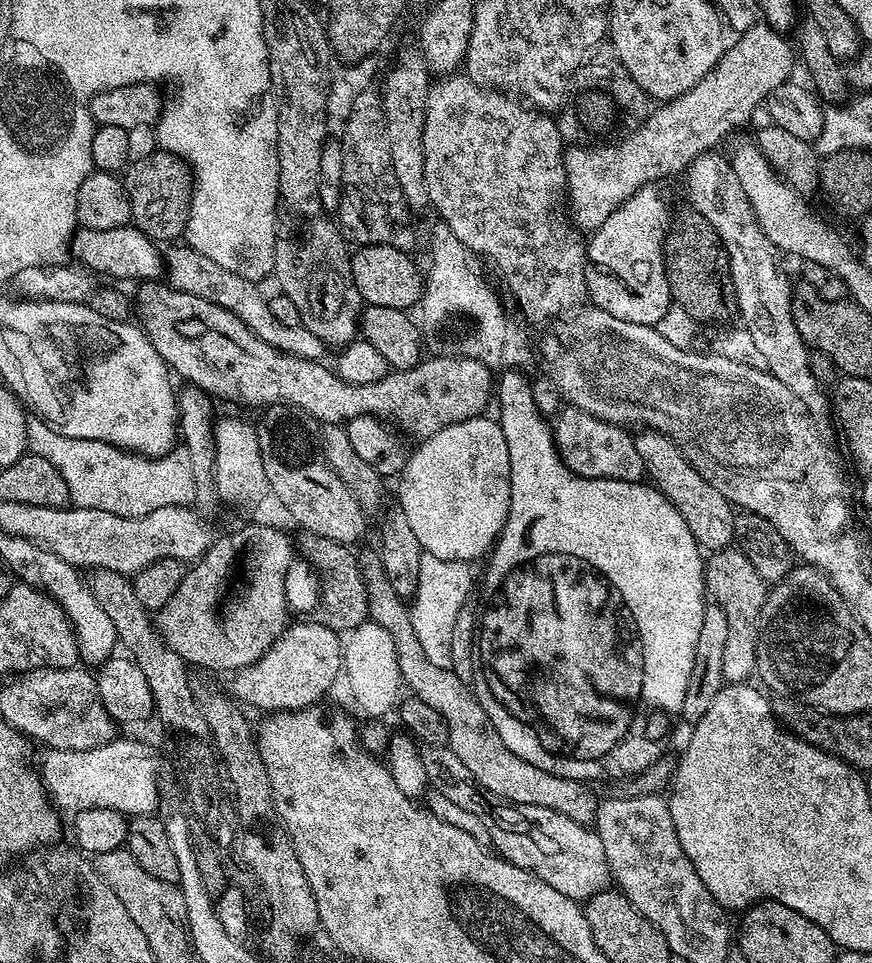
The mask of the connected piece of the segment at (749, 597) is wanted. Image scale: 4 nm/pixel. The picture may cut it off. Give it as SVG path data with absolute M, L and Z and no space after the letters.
M729 546L711 553L704 561L704 587L707 595L720 607L726 618L728 633L726 634L726 646L722 650L722 674L725 684L743 684L751 681L757 675L756 651L762 635L760 630L760 611L764 605L764 599L768 597L769 585L759 577L754 566L751 565L746 554L739 547Z

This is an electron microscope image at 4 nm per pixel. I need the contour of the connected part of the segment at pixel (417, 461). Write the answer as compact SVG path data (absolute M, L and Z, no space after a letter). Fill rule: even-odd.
M481 414L469 420L454 422L454 426L446 426L433 436L423 437L417 443L420 445L411 449L399 474L400 485L396 488L396 496L400 499L397 500L398 506L402 514L406 514L425 553L434 558L473 562L495 545L504 529L510 506L510 458L506 454L506 438L502 438L499 423L486 417Z

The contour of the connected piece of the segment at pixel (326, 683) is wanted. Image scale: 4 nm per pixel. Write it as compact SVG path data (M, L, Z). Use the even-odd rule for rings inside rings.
M315 618L304 620L301 624L294 624L285 627L284 632L276 639L275 644L269 645L262 658L239 669L231 677L233 680L230 692L237 701L245 700L250 707L261 708L261 713L271 714L274 712L297 712L300 708L309 708L311 704L321 703L329 695L332 682L343 667L341 635L330 630L330 626L321 624Z

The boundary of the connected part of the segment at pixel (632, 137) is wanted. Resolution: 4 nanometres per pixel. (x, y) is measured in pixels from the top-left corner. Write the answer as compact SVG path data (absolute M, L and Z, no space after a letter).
M757 22L752 25L752 27L747 28L746 31L739 33L735 37L736 41L729 43L724 49L724 54L722 58L718 60L715 67L708 71L706 78L702 78L698 82L698 86L694 86L690 90L683 92L678 98L674 100L669 100L667 102L661 103L659 106L656 106L656 109L649 114L648 117L643 117L642 123L631 129L623 138L617 139L620 140L617 144L608 144L612 142L600 142L597 148L572 148L569 147L564 154L564 178L566 181L566 200L567 203L572 203L572 220L577 224L575 227L588 228L587 230L595 230L598 226L602 226L602 222L606 222L606 218L610 218L610 214L614 214L614 210L618 210L618 206L622 206L622 202L626 202L626 198L630 198L635 192L644 187L645 184L649 182L658 182L662 176L670 176L674 172L683 173L690 162L703 152L711 152L717 147L716 143L719 142L723 136L728 135L730 132L734 131L735 128L740 128L748 119L752 116L752 111L756 107L763 105L765 101L768 100L771 92L778 86L791 81L794 74L792 74L792 67L795 66L796 62L798 64L798 52L794 47L793 41L787 40L785 33L783 31L771 28L768 24L763 22Z

